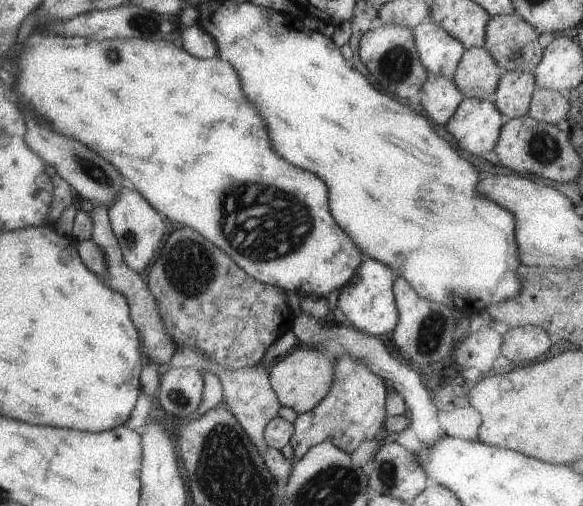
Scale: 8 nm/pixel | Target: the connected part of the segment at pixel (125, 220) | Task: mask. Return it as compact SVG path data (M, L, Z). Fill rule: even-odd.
M125 187L116 195L114 202L106 210L111 231L122 253L122 262L131 271L141 273L163 239L165 227L160 214L134 189L130 190Z

